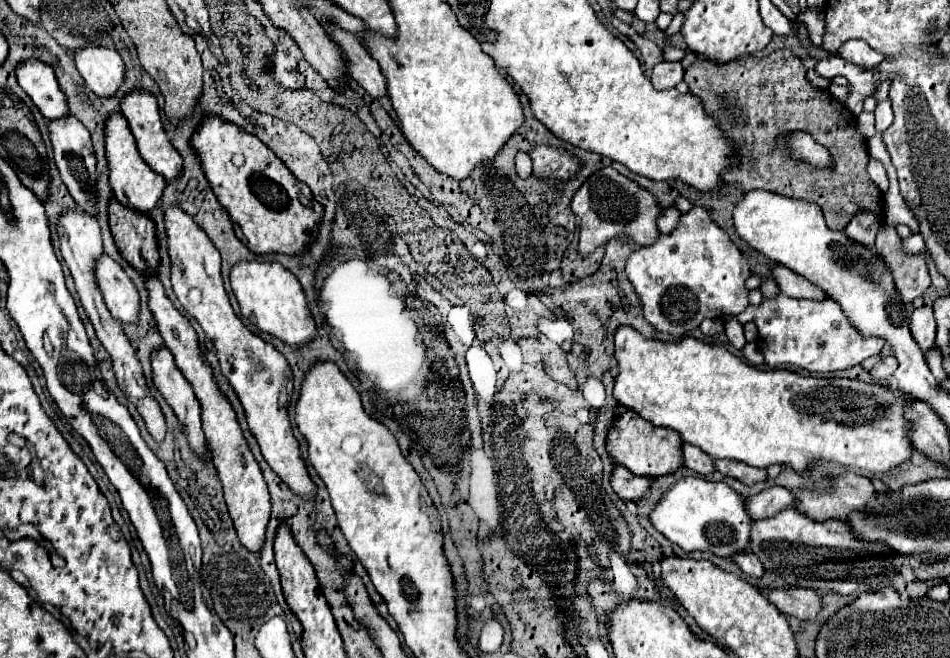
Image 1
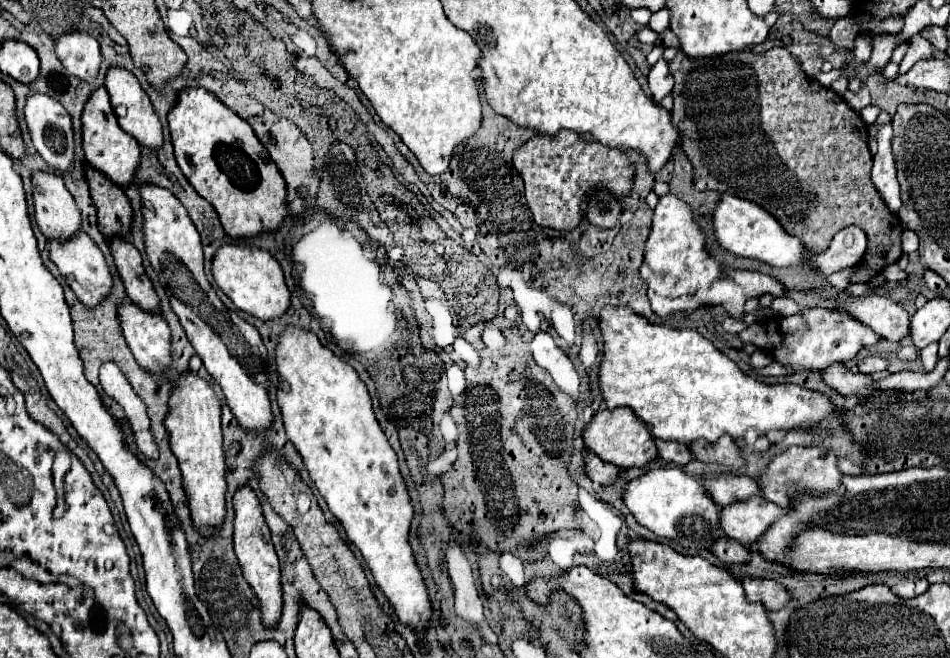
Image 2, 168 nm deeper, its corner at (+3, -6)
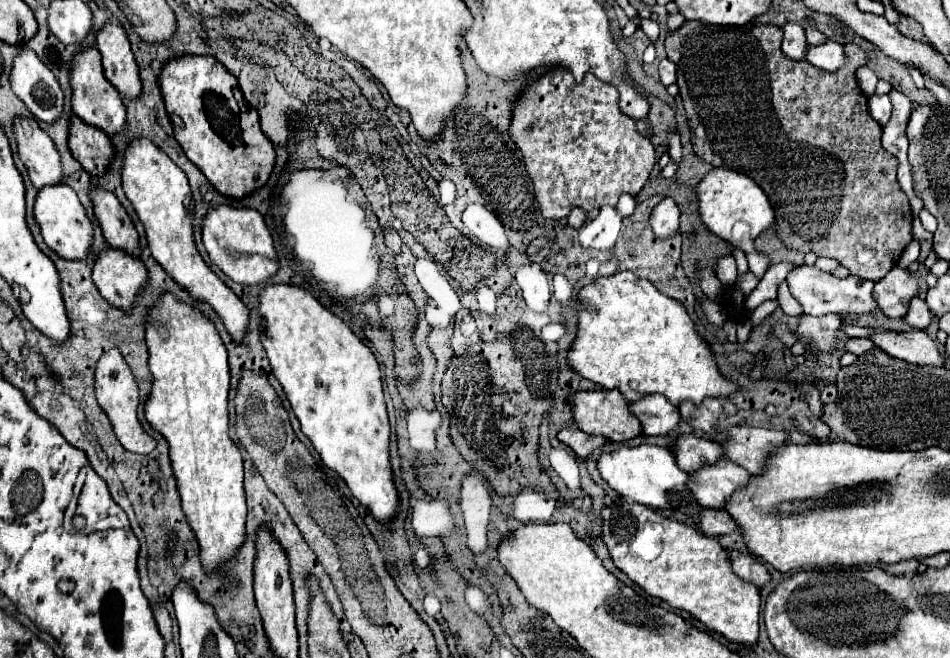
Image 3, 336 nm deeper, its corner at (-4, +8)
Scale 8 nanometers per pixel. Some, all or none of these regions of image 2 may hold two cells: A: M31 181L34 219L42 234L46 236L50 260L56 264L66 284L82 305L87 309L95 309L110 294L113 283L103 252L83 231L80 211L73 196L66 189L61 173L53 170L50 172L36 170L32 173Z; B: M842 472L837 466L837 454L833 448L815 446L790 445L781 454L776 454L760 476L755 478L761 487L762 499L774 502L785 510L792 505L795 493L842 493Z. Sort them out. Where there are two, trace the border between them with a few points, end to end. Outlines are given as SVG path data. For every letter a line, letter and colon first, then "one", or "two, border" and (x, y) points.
A: two, border (81, 229), (79, 228), (65, 239), (47, 239)
B: one

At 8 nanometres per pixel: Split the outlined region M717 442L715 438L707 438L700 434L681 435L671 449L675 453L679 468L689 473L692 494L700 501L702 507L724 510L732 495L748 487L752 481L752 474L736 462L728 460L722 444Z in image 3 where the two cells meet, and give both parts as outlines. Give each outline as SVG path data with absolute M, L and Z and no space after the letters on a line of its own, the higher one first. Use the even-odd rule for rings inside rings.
M700 434L681 435L671 449L681 470L698 475L704 467L714 467L727 458L722 444L717 442Z
M727 458L714 467L704 467L698 475L690 475L692 494L704 509L724 510L732 495L752 481L752 474Z

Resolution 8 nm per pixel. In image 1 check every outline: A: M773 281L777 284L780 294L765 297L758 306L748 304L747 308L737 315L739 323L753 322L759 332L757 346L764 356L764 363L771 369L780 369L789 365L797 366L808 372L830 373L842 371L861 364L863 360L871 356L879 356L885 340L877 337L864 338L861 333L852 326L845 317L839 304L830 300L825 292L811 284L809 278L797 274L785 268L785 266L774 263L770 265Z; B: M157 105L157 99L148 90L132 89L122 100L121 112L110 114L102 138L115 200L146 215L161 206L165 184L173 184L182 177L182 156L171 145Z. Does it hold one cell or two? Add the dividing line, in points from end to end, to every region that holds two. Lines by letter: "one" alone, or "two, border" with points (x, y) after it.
A: two, border (780, 293), (799, 298), (824, 299), (828, 297)
B: two, border (119, 112), (126, 120), (142, 159), (166, 182)

